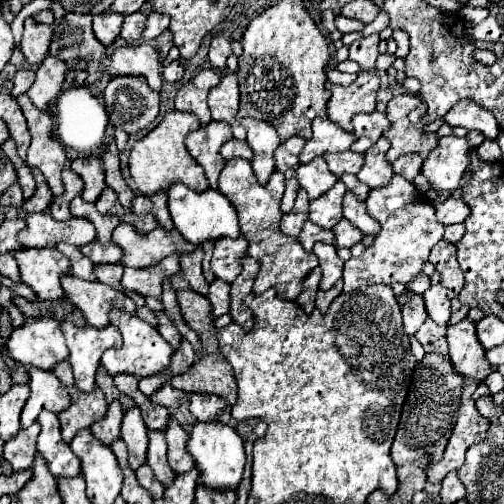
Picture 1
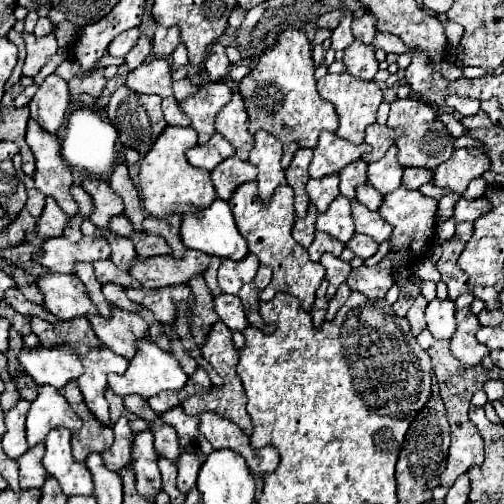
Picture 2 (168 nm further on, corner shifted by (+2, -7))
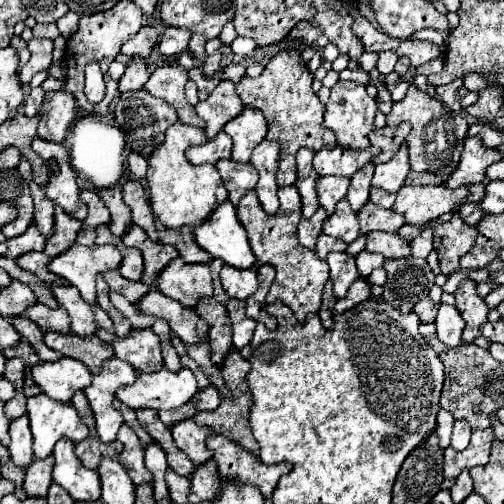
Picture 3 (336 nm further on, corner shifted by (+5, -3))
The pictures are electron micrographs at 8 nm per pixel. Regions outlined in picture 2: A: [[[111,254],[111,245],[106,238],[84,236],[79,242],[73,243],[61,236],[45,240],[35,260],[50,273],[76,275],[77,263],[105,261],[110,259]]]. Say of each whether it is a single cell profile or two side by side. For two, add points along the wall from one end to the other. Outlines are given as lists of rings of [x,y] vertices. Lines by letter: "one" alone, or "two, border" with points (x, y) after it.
A: one

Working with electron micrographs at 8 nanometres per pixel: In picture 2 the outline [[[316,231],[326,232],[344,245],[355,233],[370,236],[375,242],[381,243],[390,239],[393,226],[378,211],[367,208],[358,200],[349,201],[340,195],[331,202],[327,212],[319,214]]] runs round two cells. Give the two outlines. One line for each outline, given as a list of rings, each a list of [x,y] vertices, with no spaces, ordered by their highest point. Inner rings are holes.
[[[337,196],[327,212],[320,213],[316,220],[316,231],[326,232],[344,245],[356,233],[351,204],[345,196]]]
[[[352,200],[350,204],[356,233],[370,236],[378,243],[390,239],[393,226],[384,220],[378,211],[367,208],[367,206],[358,202],[358,200]]]

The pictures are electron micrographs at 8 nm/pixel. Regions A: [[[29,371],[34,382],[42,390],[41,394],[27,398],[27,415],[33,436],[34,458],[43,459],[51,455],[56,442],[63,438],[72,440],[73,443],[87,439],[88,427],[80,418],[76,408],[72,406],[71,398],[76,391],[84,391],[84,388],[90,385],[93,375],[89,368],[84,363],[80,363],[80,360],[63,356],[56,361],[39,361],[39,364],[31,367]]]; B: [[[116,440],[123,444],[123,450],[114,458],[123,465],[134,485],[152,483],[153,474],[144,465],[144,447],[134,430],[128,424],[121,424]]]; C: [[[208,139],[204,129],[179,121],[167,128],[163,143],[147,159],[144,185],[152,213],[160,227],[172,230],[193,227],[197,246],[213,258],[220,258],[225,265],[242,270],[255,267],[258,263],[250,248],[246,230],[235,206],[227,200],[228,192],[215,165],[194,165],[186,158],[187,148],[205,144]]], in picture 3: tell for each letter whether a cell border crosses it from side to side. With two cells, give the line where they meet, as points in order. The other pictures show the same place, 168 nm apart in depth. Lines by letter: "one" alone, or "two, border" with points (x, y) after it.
A: two, border (42, 393), (45, 393), (52, 399), (70, 403)
B: one
C: two, border (226, 200), (224, 199), (200, 223), (193, 227)

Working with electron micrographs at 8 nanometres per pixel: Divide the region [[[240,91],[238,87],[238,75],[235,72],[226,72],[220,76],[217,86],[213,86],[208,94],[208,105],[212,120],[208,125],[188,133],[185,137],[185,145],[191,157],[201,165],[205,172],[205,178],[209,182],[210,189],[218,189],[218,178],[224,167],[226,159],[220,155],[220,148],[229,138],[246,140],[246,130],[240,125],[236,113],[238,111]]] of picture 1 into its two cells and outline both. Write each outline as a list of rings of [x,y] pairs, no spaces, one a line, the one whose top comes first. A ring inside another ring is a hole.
[[[226,72],[220,76],[218,85],[210,89],[208,105],[212,120],[226,121],[231,126],[233,137],[246,140],[245,127],[236,118],[239,99],[238,75],[236,72]]]
[[[216,120],[185,137],[187,151],[201,165],[210,189],[218,189],[218,178],[226,160],[220,155],[220,148],[232,137],[231,126],[226,121]]]

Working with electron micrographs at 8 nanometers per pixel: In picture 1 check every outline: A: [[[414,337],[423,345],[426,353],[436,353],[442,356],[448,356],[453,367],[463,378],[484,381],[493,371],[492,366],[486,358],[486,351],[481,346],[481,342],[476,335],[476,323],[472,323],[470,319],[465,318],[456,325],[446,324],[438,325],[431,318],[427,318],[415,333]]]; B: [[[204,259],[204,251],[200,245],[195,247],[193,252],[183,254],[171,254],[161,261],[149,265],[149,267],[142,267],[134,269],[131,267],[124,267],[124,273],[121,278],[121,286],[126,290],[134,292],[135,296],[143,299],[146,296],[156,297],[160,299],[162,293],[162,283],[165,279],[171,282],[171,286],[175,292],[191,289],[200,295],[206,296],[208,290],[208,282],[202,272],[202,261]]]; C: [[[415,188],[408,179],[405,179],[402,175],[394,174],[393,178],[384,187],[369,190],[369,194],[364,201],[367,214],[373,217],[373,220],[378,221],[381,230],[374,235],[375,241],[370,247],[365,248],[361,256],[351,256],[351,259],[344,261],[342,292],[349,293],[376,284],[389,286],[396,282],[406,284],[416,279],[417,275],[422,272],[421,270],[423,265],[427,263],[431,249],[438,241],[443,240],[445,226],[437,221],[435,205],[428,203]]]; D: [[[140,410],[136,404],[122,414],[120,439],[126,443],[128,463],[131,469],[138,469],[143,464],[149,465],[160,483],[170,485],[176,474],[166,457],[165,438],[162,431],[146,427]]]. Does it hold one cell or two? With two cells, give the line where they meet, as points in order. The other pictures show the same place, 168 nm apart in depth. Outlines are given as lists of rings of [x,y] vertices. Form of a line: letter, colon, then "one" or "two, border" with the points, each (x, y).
A: two, border (448, 324), (445, 329), (448, 355)
B: two, border (178, 254), (179, 269), (167, 278)
C: one
D: two, border (148, 429), (146, 432), (146, 463)

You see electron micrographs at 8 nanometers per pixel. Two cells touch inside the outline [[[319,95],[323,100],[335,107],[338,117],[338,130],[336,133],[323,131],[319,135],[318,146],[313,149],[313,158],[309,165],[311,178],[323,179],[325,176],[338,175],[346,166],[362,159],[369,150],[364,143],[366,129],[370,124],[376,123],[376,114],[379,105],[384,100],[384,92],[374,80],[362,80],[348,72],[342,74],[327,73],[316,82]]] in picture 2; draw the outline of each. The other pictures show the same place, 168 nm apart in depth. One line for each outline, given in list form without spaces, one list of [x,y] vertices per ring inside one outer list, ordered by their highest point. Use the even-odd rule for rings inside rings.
[[[348,72],[342,74],[327,73],[316,82],[316,85],[321,98],[332,104],[332,107],[335,107],[335,113],[338,117],[336,134],[352,144],[364,144],[366,129],[370,124],[376,123],[379,105],[384,100],[384,92],[379,88],[379,85],[374,80],[362,80],[362,78],[353,76]]]
[[[323,131],[319,135],[318,146],[313,149],[309,175],[315,179],[338,175],[343,168],[362,159],[368,150],[366,143],[352,144],[336,133]]]

